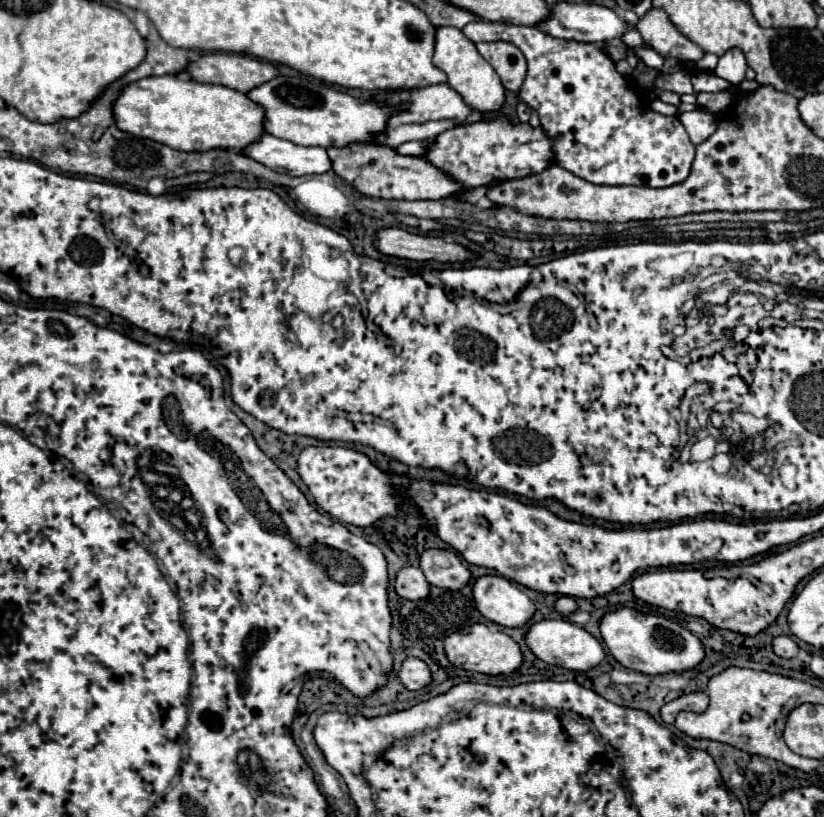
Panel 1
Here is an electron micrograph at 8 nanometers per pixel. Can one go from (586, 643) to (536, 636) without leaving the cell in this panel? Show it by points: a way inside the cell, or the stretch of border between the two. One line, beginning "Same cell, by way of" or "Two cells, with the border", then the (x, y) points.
Same cell, by way of (570, 629)

